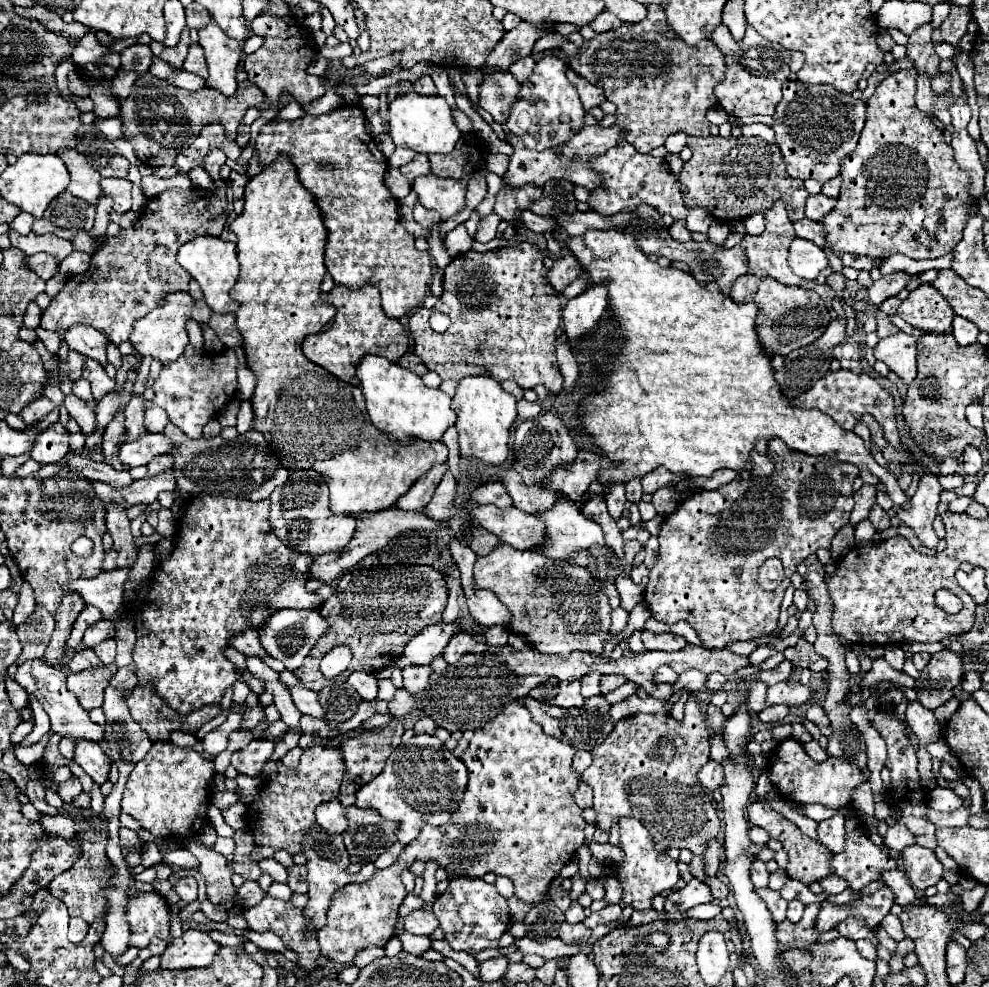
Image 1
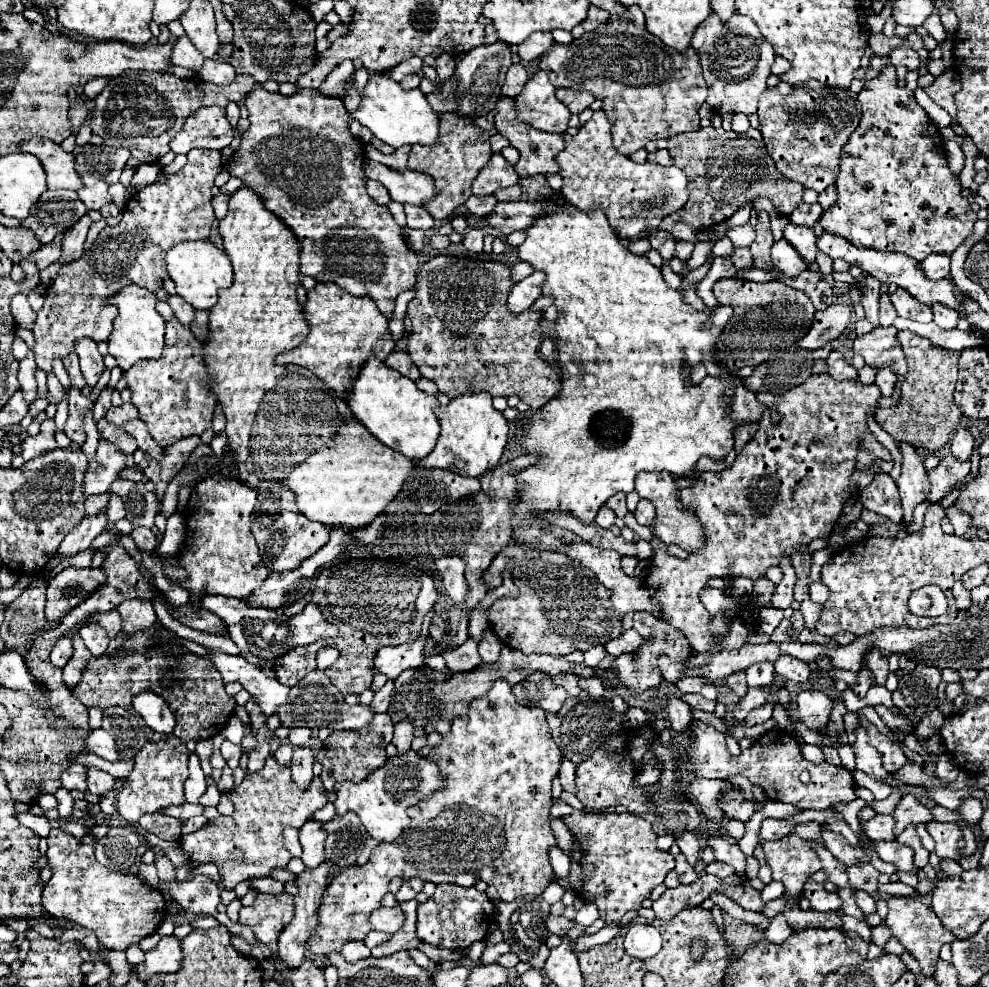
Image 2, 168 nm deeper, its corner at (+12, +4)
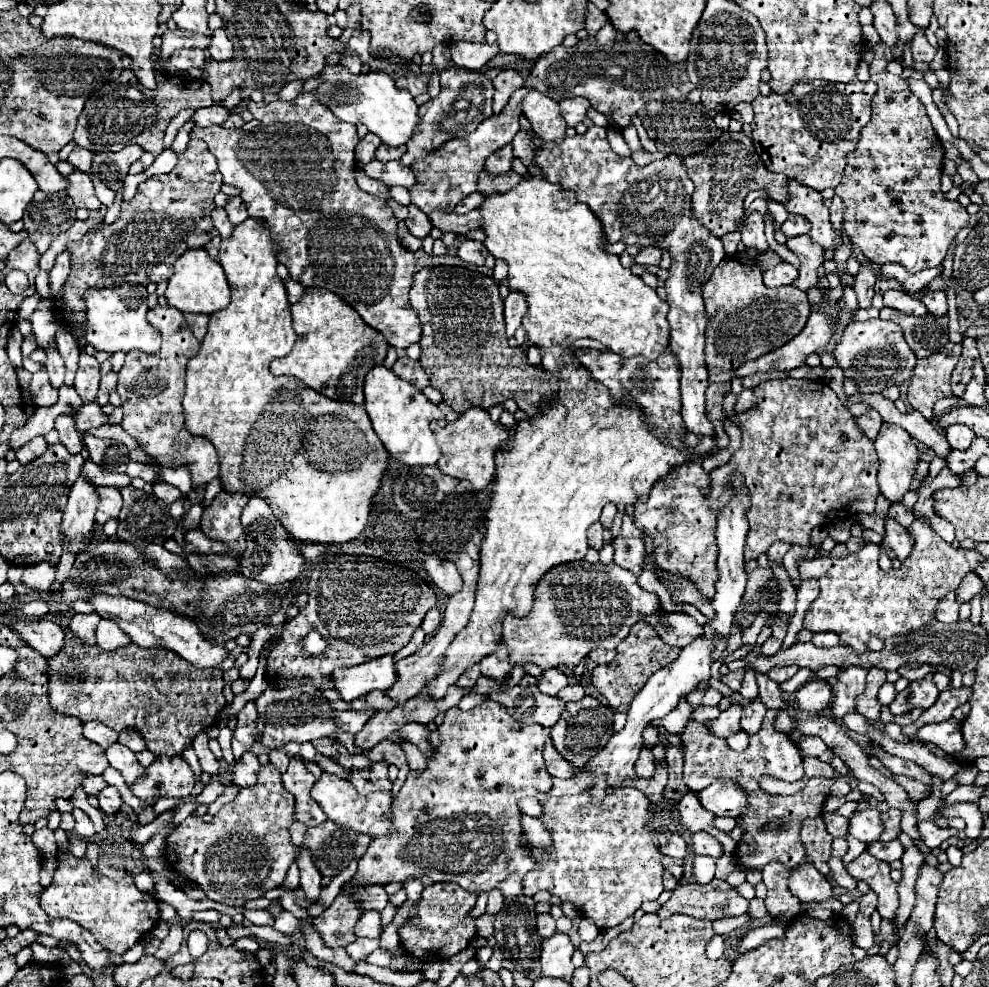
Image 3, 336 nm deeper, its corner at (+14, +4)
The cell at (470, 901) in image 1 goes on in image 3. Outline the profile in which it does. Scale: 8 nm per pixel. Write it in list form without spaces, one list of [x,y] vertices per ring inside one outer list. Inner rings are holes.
[[[433,883],[425,887],[421,901],[415,905],[413,917],[403,927],[399,927],[403,949],[419,959],[427,959],[429,953],[449,957],[463,951],[477,935],[475,919],[469,917],[473,907],[475,907],[475,893],[461,889],[457,883]]]

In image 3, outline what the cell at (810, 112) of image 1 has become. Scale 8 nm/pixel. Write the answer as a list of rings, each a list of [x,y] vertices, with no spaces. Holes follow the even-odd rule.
[[[801,81],[791,89],[795,101],[789,103],[781,93],[769,93],[767,97],[759,95],[751,105],[755,111],[753,119],[753,145],[769,171],[783,173],[787,179],[793,179],[815,191],[827,187],[837,187],[847,165],[845,155],[855,149],[861,127],[871,117],[871,97],[875,95],[873,81],[853,81],[853,83],[825,83],[825,81]]]

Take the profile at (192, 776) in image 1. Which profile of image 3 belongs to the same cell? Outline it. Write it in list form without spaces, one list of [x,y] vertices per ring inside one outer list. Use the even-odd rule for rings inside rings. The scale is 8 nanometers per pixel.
[[[157,755],[157,759],[147,767],[147,773],[137,777],[137,781],[131,785],[131,791],[141,803],[155,805],[165,797],[181,799],[191,795],[195,783],[195,775],[183,757]]]

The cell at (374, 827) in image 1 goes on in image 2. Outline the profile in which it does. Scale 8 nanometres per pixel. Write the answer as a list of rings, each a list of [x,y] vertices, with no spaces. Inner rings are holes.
[[[355,813],[335,815],[323,827],[327,831],[325,859],[337,867],[351,867],[361,855],[365,841],[369,839],[363,823]]]

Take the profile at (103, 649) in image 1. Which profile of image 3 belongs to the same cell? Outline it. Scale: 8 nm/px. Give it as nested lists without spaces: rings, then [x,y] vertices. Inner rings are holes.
[[[101,619],[97,625],[97,631],[95,631],[95,641],[103,651],[113,651],[121,645],[127,645],[131,641],[131,637],[125,635],[125,631],[121,631],[115,621]]]

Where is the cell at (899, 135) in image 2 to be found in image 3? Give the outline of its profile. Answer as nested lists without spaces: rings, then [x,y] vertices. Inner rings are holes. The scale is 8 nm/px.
[[[889,71],[871,75],[877,83],[877,93],[873,95],[873,115],[871,121],[861,129],[857,149],[847,155],[847,167],[835,193],[843,199],[843,233],[859,247],[869,261],[877,265],[901,263],[907,271],[915,273],[927,267],[939,267],[947,255],[947,249],[955,235],[969,225],[971,215],[959,201],[945,199],[939,189],[939,179],[943,173],[943,145],[925,113],[923,103],[911,93],[909,81],[891,75]]]

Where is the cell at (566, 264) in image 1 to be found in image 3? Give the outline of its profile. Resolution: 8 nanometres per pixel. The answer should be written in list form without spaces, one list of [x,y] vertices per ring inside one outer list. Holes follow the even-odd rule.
[[[511,291],[505,299],[505,323],[507,323],[507,337],[515,335],[515,329],[521,325],[523,315],[527,313],[527,299],[521,291]]]

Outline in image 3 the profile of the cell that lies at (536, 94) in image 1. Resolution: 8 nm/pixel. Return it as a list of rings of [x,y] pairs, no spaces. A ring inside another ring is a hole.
[[[531,89],[523,101],[523,113],[531,121],[535,133],[545,143],[557,143],[565,137],[567,123],[559,113],[559,103],[555,99],[549,99],[545,93],[539,93]]]

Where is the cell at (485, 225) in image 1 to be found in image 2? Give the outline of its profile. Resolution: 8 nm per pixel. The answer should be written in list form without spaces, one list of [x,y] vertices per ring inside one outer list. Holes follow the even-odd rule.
[[[469,229],[463,237],[463,245],[467,251],[473,251],[473,253],[483,253],[483,231],[481,229]]]

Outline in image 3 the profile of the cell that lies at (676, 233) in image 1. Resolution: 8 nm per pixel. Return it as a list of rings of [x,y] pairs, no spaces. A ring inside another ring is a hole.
[[[643,247],[641,253],[635,257],[635,263],[641,263],[641,265],[659,265],[659,261],[661,261],[659,247]]]

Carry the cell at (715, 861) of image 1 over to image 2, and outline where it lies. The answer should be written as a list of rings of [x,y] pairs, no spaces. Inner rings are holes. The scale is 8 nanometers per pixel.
[[[685,831],[685,833],[681,833],[677,839],[675,839],[675,843],[679,845],[679,849],[681,849],[681,853],[687,857],[687,861],[691,863],[691,865],[695,865],[697,861],[699,861],[699,839],[693,835],[693,833],[689,833],[689,831]]]

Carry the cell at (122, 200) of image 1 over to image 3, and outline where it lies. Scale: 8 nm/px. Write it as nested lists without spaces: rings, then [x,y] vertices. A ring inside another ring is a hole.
[[[73,171],[69,177],[69,187],[67,193],[73,199],[75,207],[85,207],[85,209],[99,209],[101,201],[95,197],[95,189],[93,189],[93,181],[87,173],[83,171]]]

